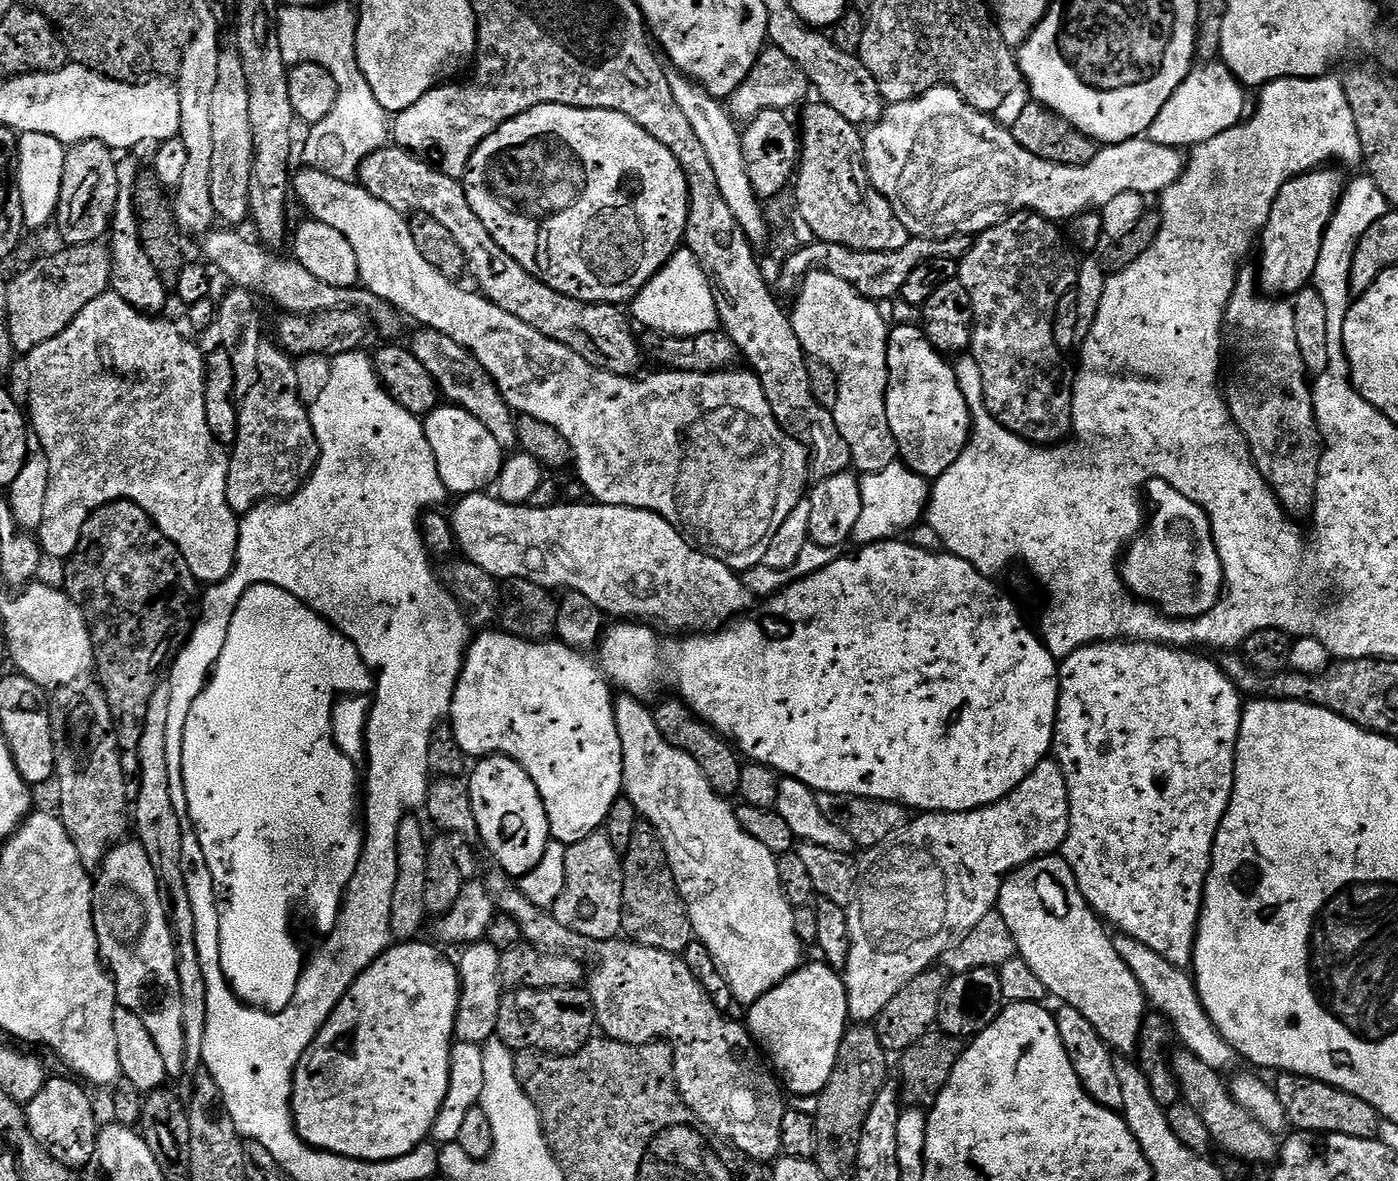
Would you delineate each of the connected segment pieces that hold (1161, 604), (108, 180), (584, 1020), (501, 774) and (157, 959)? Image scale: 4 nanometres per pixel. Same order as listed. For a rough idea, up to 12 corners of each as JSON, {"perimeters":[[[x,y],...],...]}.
{"perimeters":[[[1165,480],[1122,579],[1169,618],[1205,616],[1224,567],[1208,515]],[[71,145],[54,217],[65,245],[110,231],[120,193],[113,149]],[[583,987],[503,993],[495,1035],[572,1056],[593,1039]],[[485,756],[467,781],[495,867],[546,854],[546,806],[524,767]],[[146,850],[92,885],[100,959],[168,1076],[185,1071],[182,986]]]}

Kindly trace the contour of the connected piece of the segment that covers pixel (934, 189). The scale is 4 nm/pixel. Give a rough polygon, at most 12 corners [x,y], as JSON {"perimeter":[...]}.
{"perimeter":[[947,86],[863,133],[868,181],[909,237],[1061,222],[1164,192],[1147,138],[1086,166],[1034,158]]}

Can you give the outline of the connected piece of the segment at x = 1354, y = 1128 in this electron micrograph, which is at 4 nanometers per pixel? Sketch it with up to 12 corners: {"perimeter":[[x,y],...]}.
{"perimeter":[[1293,1072],[1275,1079],[1293,1129],[1379,1137],[1362,1098]]}

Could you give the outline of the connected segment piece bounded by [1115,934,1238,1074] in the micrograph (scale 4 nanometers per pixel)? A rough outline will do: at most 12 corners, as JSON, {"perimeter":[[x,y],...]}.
{"perimeter":[[1117,935],[1145,1001],[1183,1051],[1218,1073],[1238,1063],[1195,979],[1150,946]]}

